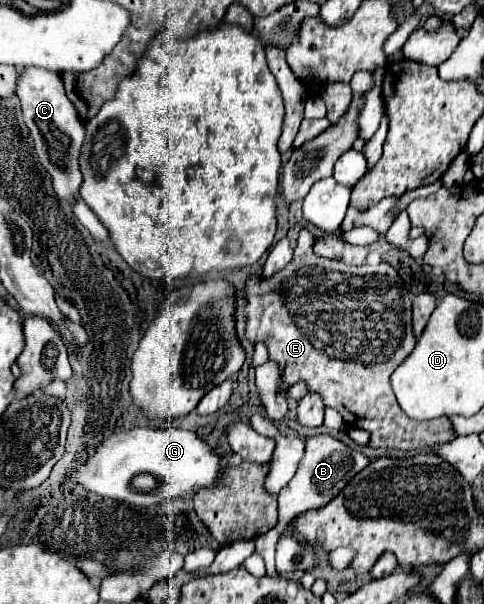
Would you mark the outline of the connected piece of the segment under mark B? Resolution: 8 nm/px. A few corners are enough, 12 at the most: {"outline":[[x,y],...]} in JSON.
{"outline":[[331,435],[305,441],[295,477],[279,491],[279,523],[254,539],[267,575],[287,525],[325,507],[367,467]]}

